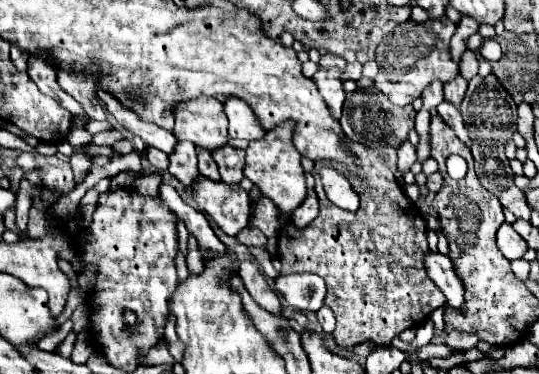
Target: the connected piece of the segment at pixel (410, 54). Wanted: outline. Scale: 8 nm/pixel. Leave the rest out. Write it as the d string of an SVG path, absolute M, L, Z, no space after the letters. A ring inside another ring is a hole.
M447 17L425 23L407 21L395 27L393 33L381 39L375 53L375 61L379 65L379 73L373 77L375 89L383 91L391 103L405 107L411 105L431 81L439 79L441 83L449 83L455 79L459 75L459 63L455 63L449 53L449 41L453 33L455 25Z

